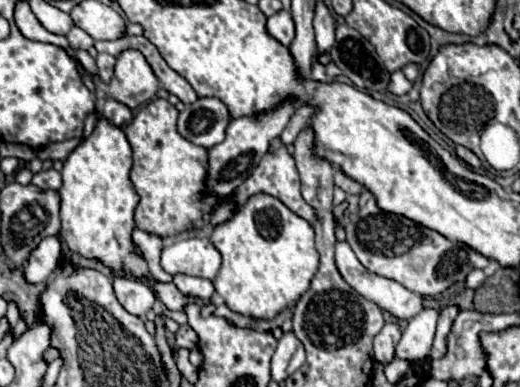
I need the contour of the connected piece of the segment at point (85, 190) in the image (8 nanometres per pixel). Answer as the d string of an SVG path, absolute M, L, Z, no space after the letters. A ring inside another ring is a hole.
M100 118L94 132L84 138L64 160L62 168L62 188L60 188L60 218L62 230L60 236L68 244L72 252L82 254L84 258L96 258L110 266L112 270L124 268L138 276L148 276L148 280L156 286L160 300L166 304L168 310L180 310L188 304L210 304L210 300L190 298L174 284L162 284L154 280L148 272L146 260L132 252L132 230L134 230L134 208L138 204L138 194L134 192L128 172L132 168L132 148L126 140L122 128L114 128L110 120Z

